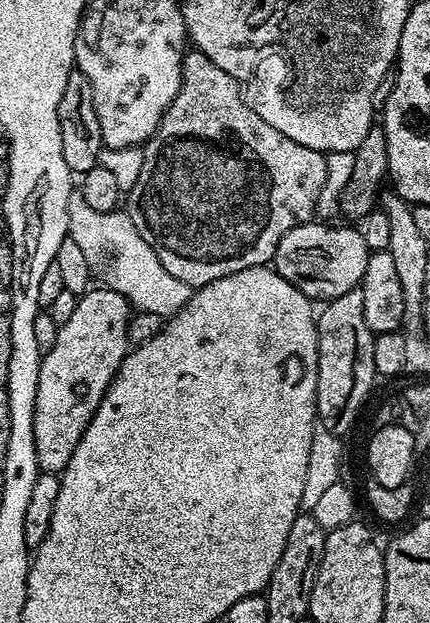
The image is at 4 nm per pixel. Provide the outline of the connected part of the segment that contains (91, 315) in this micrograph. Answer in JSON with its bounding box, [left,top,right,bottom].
[32,287,132,474]

